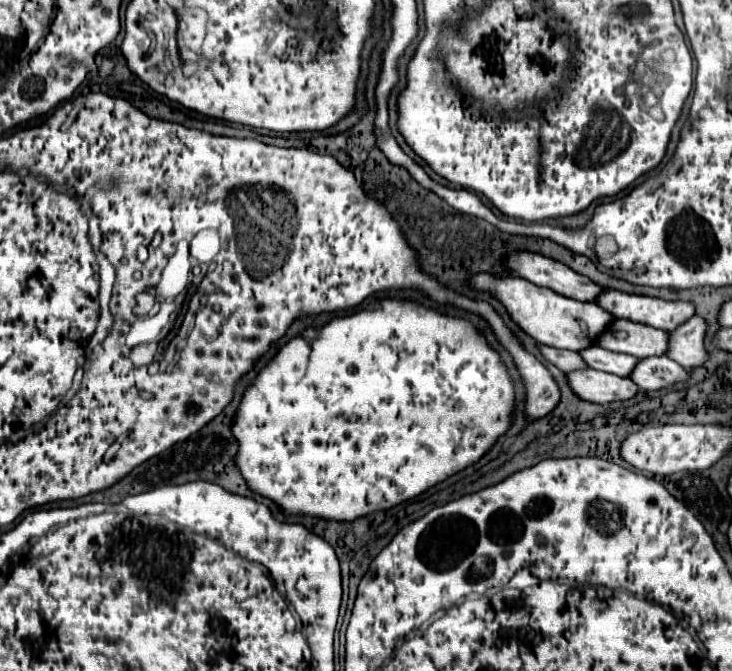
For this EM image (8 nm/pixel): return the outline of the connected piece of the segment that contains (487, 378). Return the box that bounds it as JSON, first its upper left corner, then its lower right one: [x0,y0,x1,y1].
[233,301,513,521]

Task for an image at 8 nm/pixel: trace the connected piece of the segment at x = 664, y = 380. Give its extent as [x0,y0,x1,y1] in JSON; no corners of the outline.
[629,357,687,391]

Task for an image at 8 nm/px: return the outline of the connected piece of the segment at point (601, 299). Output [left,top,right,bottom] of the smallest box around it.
[595,289,695,331]

